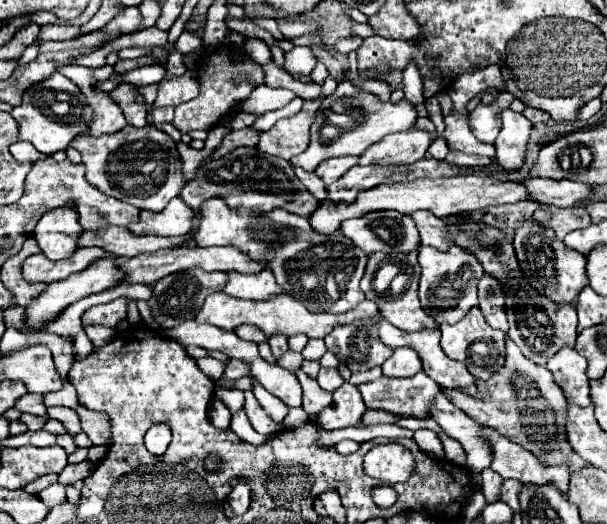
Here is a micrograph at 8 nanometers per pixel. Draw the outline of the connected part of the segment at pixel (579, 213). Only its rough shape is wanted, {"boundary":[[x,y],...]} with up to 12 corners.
{"boundary":[[543,205],[533,215],[563,239],[587,227],[585,207]]}

